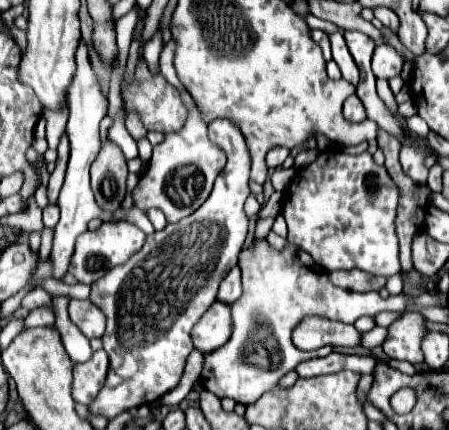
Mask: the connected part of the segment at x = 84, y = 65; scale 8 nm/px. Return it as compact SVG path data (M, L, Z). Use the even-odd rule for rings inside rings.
M80 41L78 53L76 53L76 75L74 81L68 89L68 125L66 125L66 135L70 139L70 161L68 161L68 169L66 169L66 179L58 197L58 207L60 207L60 221L54 227L54 241L52 241L52 251L50 251L50 261L52 261L52 277L54 279L64 279L64 275L68 273L68 265L70 259L74 255L74 243L78 239L78 235L82 235L88 229L88 221L99 218L103 222L112 220L126 220L134 223L136 227L140 227L146 235L154 233L152 223L148 221L146 213L140 209L132 209L126 211L124 207L120 207L118 211L110 213L104 211L96 205L94 193L90 189L90 165L94 163L98 151L100 151L100 139L98 139L98 127L100 121L104 119L104 115L108 113L108 99L104 97L96 75L88 63L88 49L84 45L84 41Z

